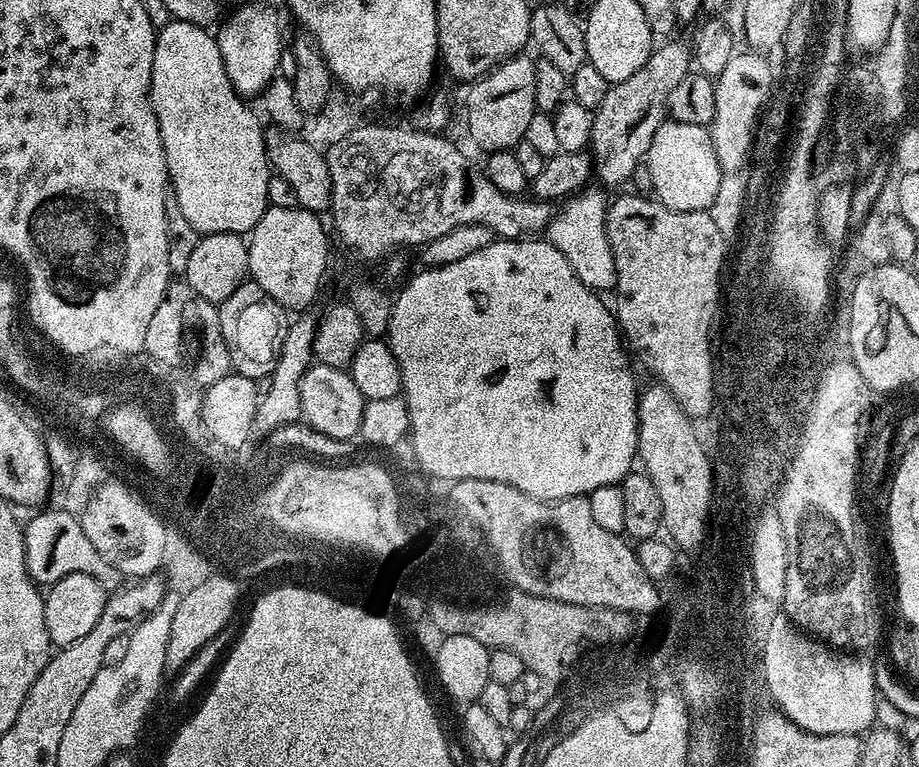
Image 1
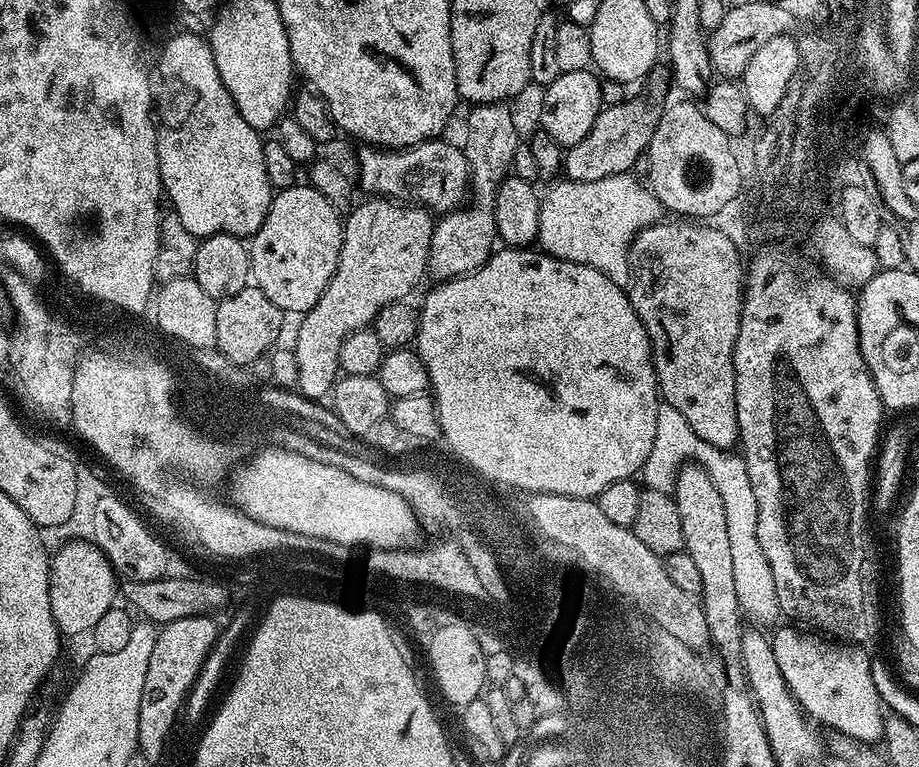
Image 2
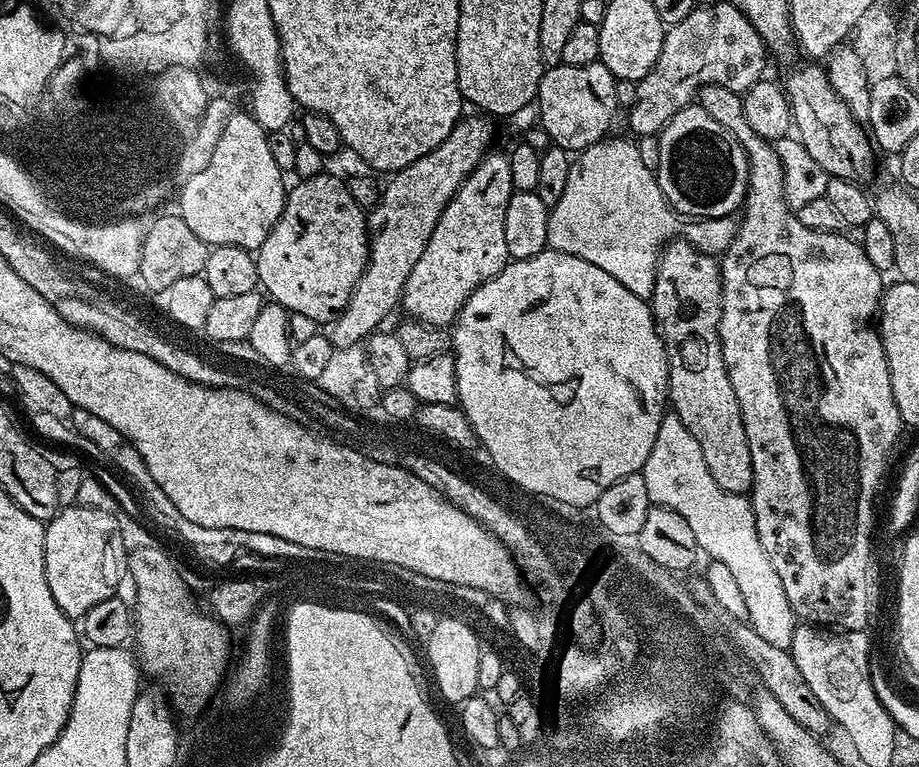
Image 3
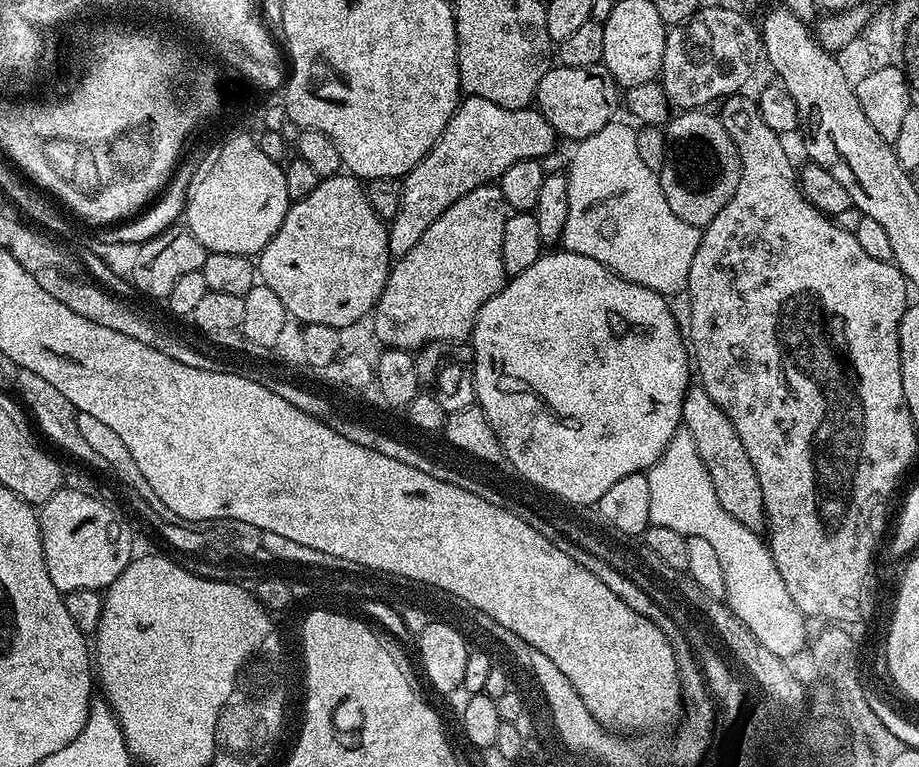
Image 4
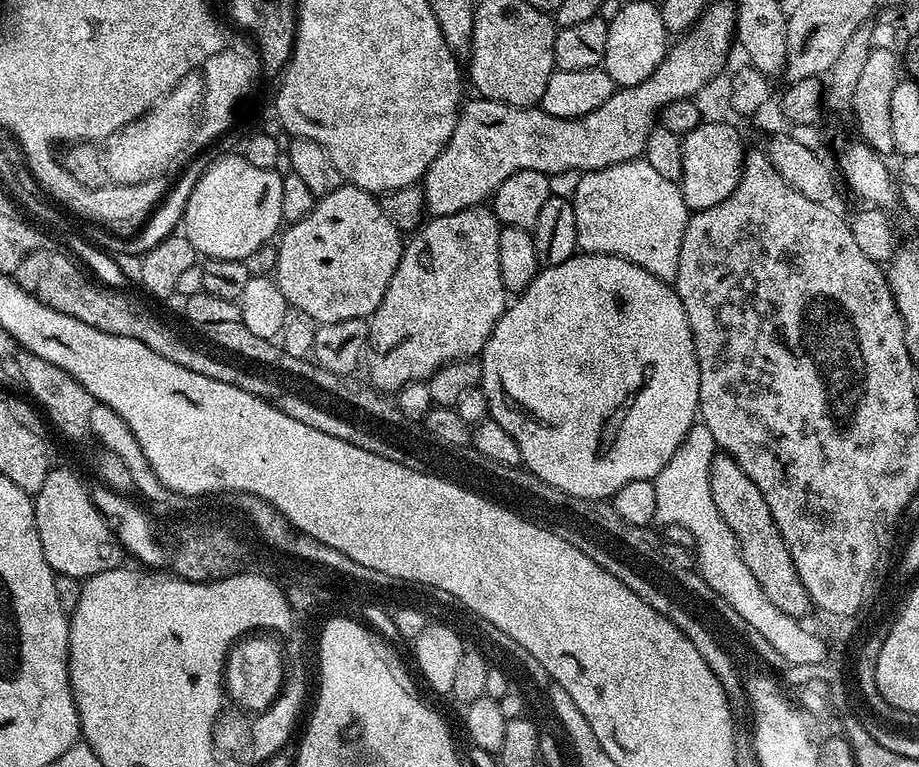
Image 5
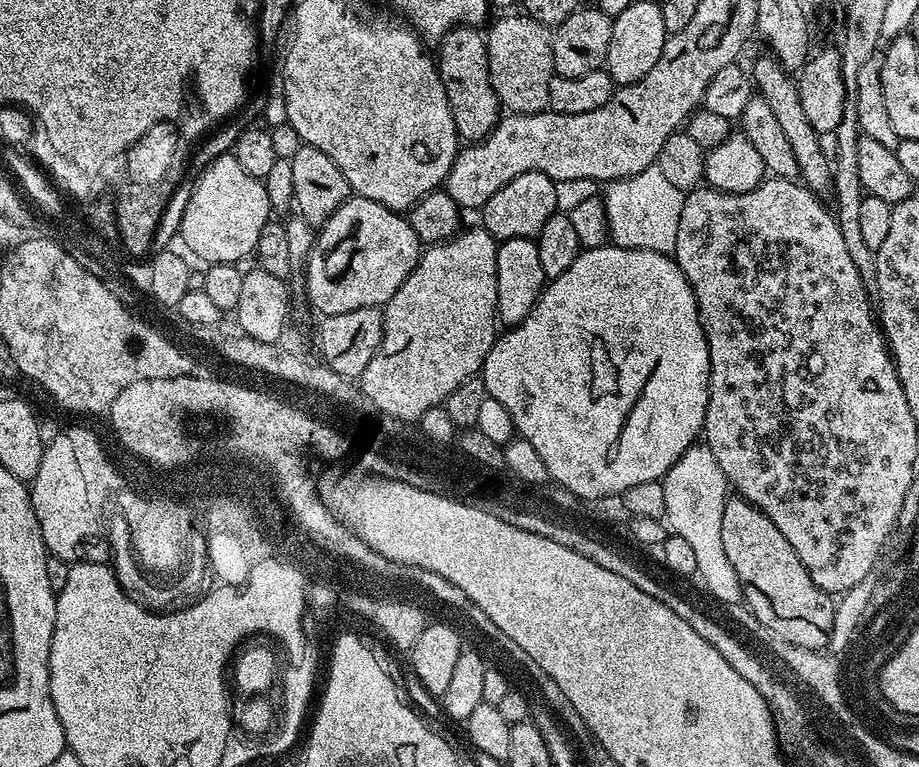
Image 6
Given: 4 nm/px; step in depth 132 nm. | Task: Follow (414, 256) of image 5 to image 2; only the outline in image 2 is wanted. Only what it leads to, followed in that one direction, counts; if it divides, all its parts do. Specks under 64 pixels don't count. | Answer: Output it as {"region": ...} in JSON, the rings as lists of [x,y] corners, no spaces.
{"region":[[[507,103],[477,104],[468,116],[468,137],[462,141],[462,147],[468,160],[471,200],[467,206],[461,206],[455,212],[445,212],[435,221],[430,238],[428,272],[436,275],[437,281],[451,280],[480,268],[497,247],[494,202],[498,186],[502,186],[512,172],[514,154],[522,142],[516,120],[508,108],[511,107]]]}

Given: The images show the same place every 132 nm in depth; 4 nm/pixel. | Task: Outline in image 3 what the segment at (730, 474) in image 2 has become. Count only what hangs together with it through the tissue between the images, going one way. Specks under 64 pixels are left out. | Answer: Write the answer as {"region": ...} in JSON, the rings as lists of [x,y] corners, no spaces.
{"region":[[[671,410],[665,411],[662,422],[658,426],[658,438],[654,438],[654,446],[650,450],[650,458],[646,458],[642,475],[653,505],[669,508],[682,514],[682,518],[686,518],[686,523],[690,526],[690,531],[694,533],[700,552],[708,555],[708,558],[712,560],[723,562],[734,573],[734,578],[738,581],[746,602],[748,624],[771,645],[791,649],[794,630],[798,626],[798,617],[792,613],[792,607],[786,598],[786,590],[782,590],[782,581],[778,579],[770,558],[766,558],[766,550],[762,550],[762,542],[758,542],[758,530],[754,522],[751,499],[739,492],[722,490],[722,486],[714,482],[710,470],[706,470],[706,458],[702,458],[702,450],[698,442]]]}

